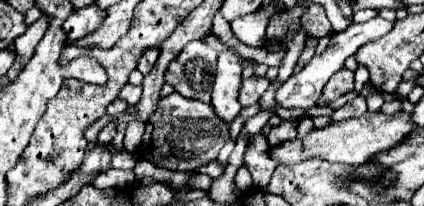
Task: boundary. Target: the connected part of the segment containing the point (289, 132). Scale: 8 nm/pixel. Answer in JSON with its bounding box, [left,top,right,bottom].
[267,121,297,147]

